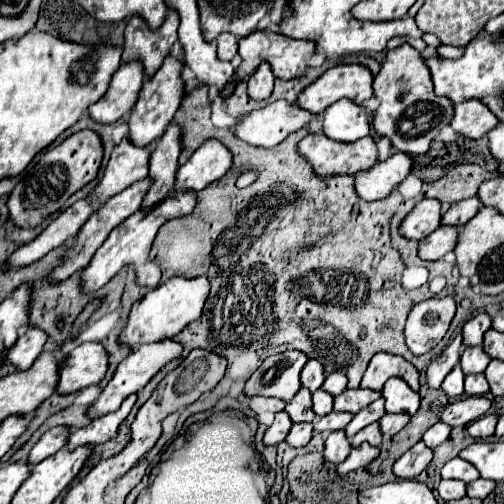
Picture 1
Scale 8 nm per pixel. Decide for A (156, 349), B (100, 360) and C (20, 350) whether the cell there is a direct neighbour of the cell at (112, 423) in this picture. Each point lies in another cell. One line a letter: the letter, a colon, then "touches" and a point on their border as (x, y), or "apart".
A: touches (117, 407)
B: apart
C: apart

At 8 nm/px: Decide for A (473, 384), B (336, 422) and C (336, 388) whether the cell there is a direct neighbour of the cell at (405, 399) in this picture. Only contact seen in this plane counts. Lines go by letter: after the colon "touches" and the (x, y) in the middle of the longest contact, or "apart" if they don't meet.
A: apart
B: apart
C: apart

